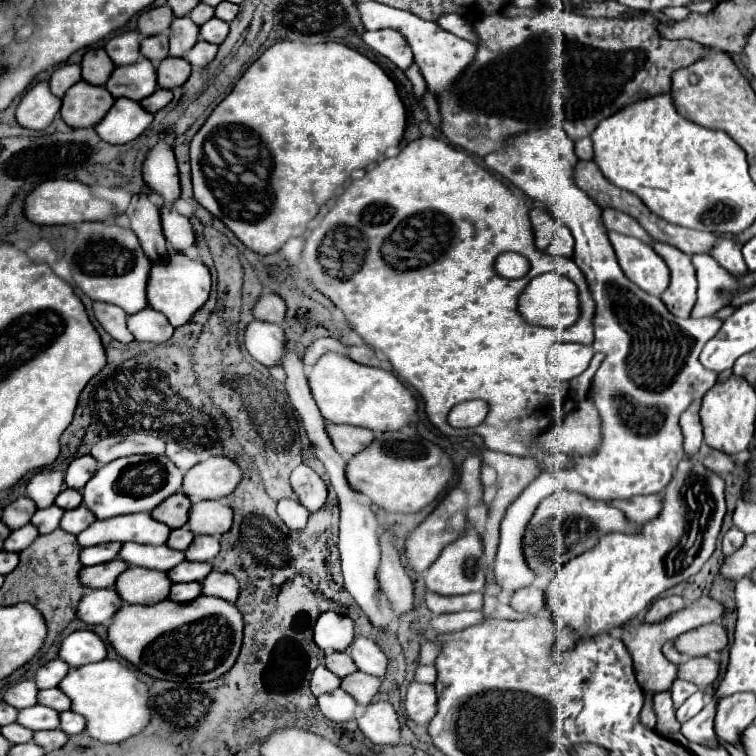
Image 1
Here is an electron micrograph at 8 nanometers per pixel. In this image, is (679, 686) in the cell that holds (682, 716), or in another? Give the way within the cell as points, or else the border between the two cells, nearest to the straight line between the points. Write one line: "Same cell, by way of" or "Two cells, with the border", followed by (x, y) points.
Two cells, with the border (675, 709), (680, 708), (680, 706), (690, 696), (692, 696), (692, 694), (695, 694), (699, 689)

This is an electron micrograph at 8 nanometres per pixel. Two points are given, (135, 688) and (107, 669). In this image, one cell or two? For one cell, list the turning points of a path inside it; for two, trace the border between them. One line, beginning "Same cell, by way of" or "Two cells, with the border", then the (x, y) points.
Same cell, by way of (129, 690)

